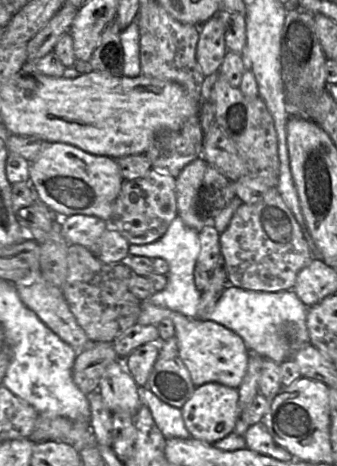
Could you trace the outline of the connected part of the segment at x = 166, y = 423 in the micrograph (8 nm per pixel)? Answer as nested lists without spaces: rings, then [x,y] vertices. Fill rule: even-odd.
[[[147,387],[139,391],[138,397],[141,405],[149,408],[155,424],[166,439],[191,437],[184,425],[181,409],[163,402]]]

